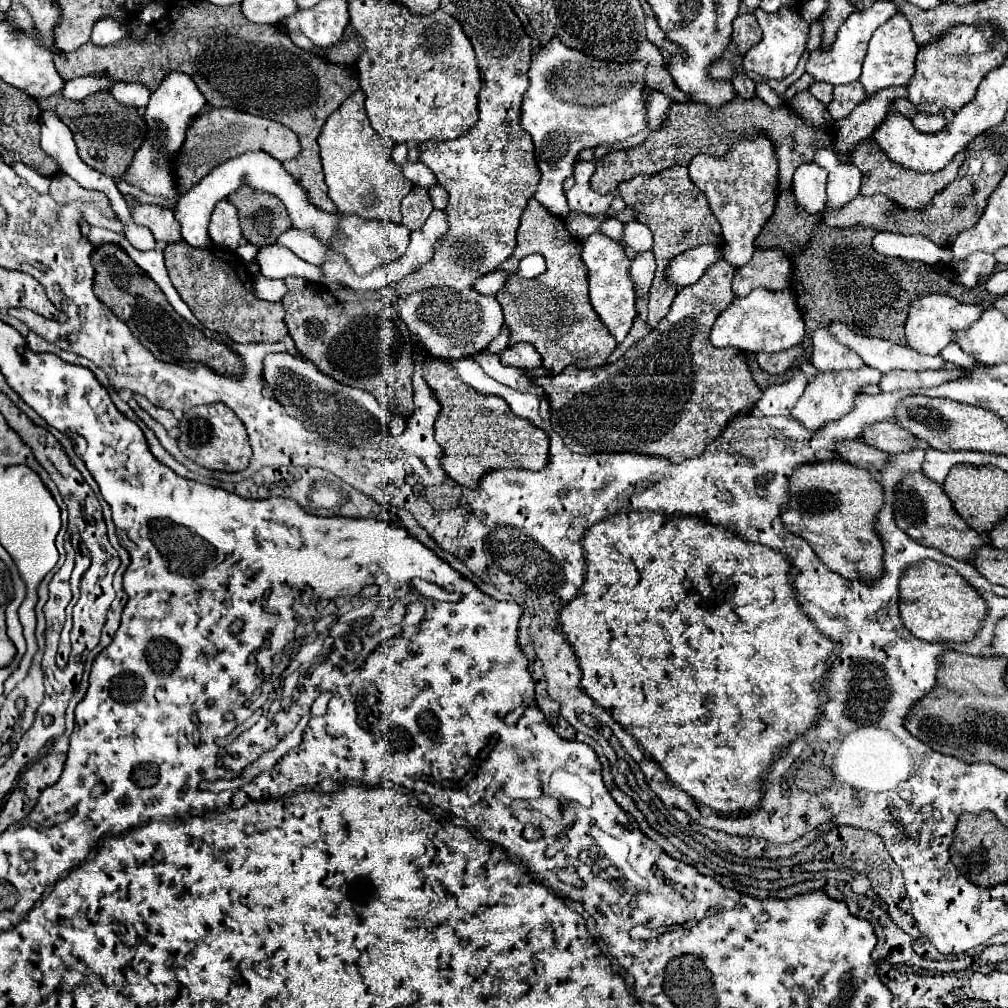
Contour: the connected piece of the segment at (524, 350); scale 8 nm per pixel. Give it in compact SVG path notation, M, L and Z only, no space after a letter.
M529 344L509 346L499 354L499 358L505 366L513 366L513 368L521 368L521 370L533 370L533 368L541 366L539 354Z

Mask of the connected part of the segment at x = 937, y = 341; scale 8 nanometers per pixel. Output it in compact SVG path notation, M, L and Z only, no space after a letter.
M935 294L921 296L909 308L909 318L905 324L907 344L911 348L915 348L917 352L927 352L929 356L935 356L953 340L955 332L971 328L979 320L981 312L983 312L981 306L965 306L965 304L959 304L957 300L953 300L949 296L935 296Z

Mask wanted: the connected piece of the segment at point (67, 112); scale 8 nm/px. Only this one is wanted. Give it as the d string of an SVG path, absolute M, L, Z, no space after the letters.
M55 92L53 96L49 96L45 100L37 100L37 104L41 110L57 112L61 122L71 128L77 150L79 150L79 158L87 166L91 166L97 172L111 176L115 180L121 178L121 174L127 170L133 154L139 150L139 146L143 144L143 140L147 136L147 124L137 114L137 108L117 102L109 92L99 92L99 94L93 94L79 102L67 100L67 98L63 98L61 92Z

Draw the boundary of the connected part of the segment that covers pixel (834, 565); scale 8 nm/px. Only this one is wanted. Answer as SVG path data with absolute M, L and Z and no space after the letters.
M843 460L803 464L791 476L791 502L781 516L789 532L805 538L829 570L865 584L883 576L883 544L875 522L885 500L877 480L875 474Z

